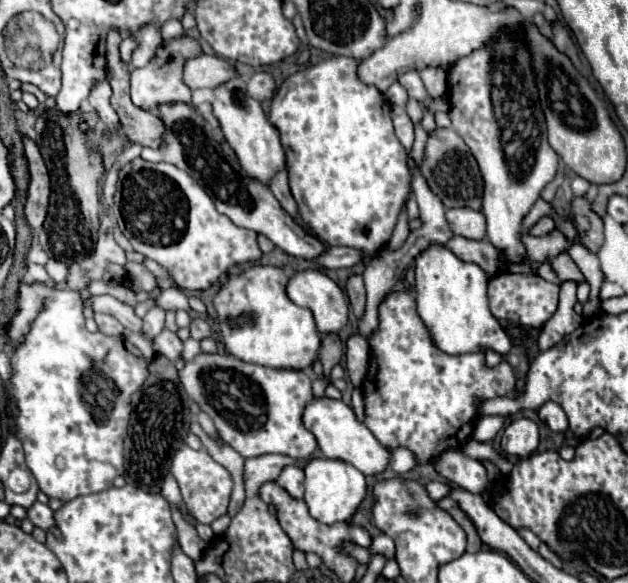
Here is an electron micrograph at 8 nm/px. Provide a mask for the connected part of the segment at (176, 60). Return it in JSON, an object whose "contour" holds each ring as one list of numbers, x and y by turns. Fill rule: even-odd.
{"contour":[[182,34,178,38,172,38,172,40,164,40,154,58,144,66,144,68,134,68,132,74,130,74,130,82,132,82,132,90,130,90,130,96,132,96,132,102,142,108,142,110,148,110,148,112,156,112,160,104,176,104,176,102,184,102,184,104,190,104,192,106,192,90,184,84,182,80,182,70,184,70,184,64,192,58,198,58,202,56,202,46,198,40,194,40,192,36,188,34]]}

